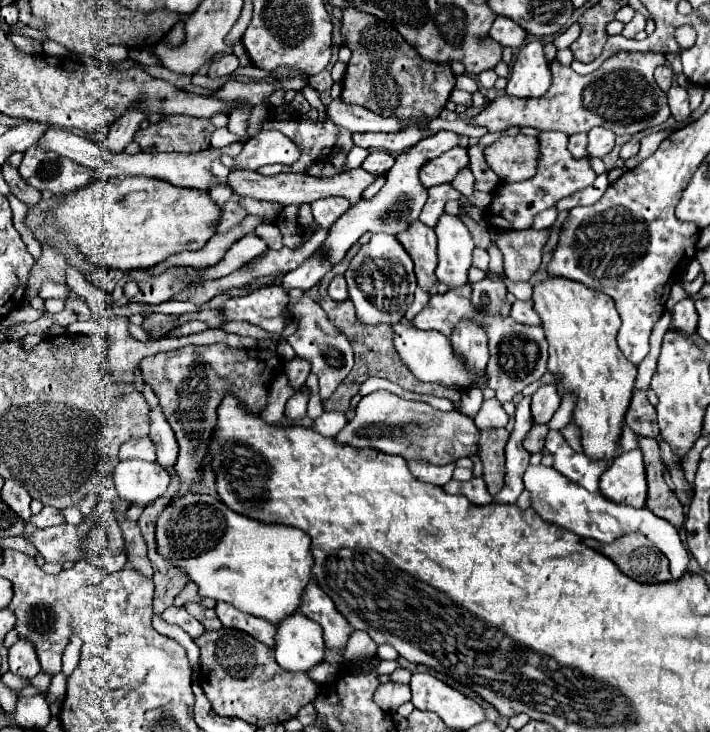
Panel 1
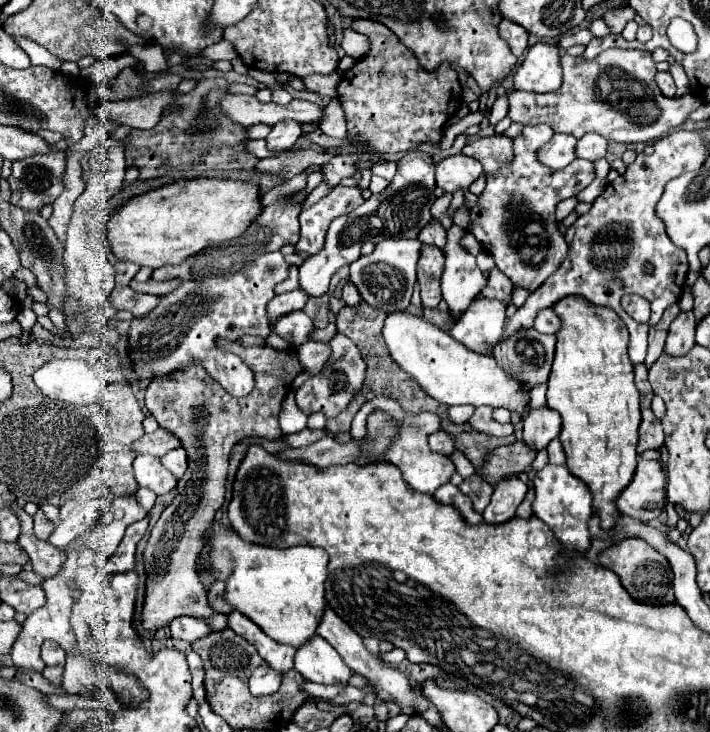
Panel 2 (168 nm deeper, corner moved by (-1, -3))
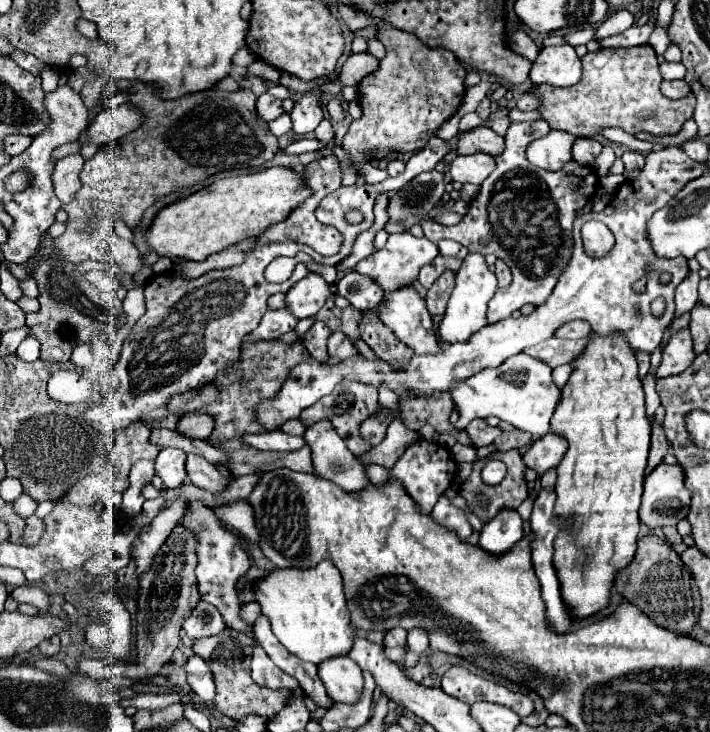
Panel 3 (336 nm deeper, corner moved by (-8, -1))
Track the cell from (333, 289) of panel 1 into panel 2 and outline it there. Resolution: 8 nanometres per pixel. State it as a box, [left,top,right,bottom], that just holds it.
[343,282,363,306]

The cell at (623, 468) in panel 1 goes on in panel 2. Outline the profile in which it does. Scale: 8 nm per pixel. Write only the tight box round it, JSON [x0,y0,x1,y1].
[617,458,665,522]

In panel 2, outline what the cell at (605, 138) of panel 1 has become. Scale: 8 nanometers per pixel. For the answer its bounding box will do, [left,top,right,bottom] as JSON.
[575,134,607,162]

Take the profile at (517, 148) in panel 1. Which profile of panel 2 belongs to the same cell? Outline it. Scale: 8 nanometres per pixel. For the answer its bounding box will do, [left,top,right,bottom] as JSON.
[461,136,513,172]

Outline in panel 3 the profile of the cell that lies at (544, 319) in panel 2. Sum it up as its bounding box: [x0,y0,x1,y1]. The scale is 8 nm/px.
[556,320,592,340]

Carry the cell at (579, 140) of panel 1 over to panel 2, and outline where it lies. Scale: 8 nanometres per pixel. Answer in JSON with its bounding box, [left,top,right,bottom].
[537,134,577,170]

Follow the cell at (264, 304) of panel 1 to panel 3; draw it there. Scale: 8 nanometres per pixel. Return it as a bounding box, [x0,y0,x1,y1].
[302,320,330,362]

